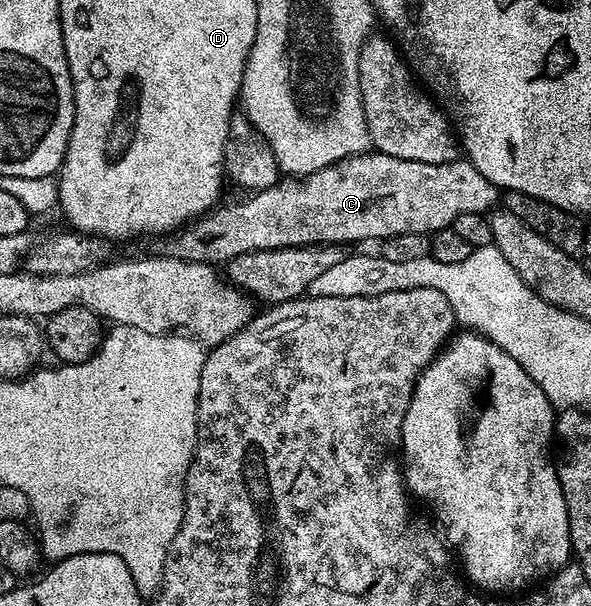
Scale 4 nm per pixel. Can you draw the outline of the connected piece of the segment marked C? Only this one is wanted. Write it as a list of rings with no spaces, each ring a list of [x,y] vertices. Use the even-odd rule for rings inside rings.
[[[370,150],[368,152],[360,152],[357,156],[349,156],[337,164],[327,166],[323,170],[315,170],[311,174],[300,178],[278,179],[277,183],[270,186],[270,188],[264,188],[262,192],[254,192],[246,195],[246,197],[246,200],[241,200],[238,204],[222,203],[220,206],[214,206],[210,208],[208,212],[204,212],[203,215],[197,217],[197,219],[189,221],[184,228],[178,228],[176,232],[168,237],[168,255],[174,256],[179,260],[194,260],[200,264],[221,266],[233,260],[239,254],[258,252],[259,250],[307,248],[315,244],[340,244],[342,246],[350,246],[349,244],[357,244],[360,240],[377,240],[376,242],[384,242],[387,238],[398,236],[399,234],[415,234],[416,232],[432,234],[440,228],[452,226],[452,224],[456,222],[459,214],[475,214],[476,212],[485,214],[490,210],[496,209],[499,204],[499,189],[487,178],[483,178],[483,174],[479,174],[479,170],[475,170],[475,166],[465,158],[458,158],[451,162],[443,162],[442,164],[432,164],[431,162],[411,162],[403,158],[391,158],[391,154],[383,154],[376,150]]]

